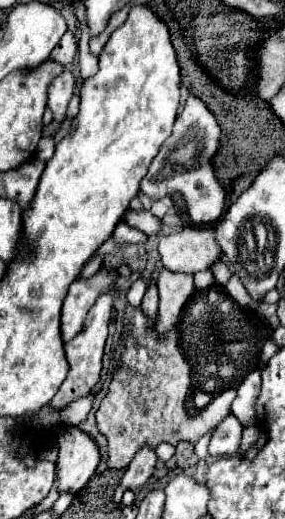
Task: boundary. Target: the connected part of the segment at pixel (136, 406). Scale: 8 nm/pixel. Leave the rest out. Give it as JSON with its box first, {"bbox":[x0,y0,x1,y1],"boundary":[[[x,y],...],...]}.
{"bbox":[96,305,236,469],"boundary":[[[130,305],[124,311],[124,323],[132,325],[132,335],[128,337],[122,361],[112,375],[110,389],[96,411],[98,429],[106,435],[110,445],[108,465],[112,469],[128,467],[142,445],[156,449],[156,445],[164,441],[170,445],[176,445],[178,441],[196,443],[204,433],[230,415],[230,403],[236,397],[236,389],[228,389],[222,393],[222,403],[210,403],[196,417],[188,417],[184,401],[190,389],[190,365],[180,353],[176,329],[168,339],[158,339],[154,327],[148,327],[142,309]]]}

